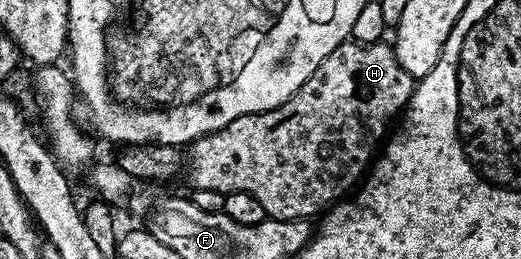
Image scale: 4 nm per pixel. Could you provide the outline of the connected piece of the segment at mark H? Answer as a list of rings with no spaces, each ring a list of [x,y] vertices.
[[[347,41],[342,43],[336,49],[332,49],[332,53],[328,53],[328,57],[324,57],[324,61],[320,61],[316,73],[312,73],[312,77],[308,77],[308,81],[304,81],[304,85],[300,85],[298,92],[288,101],[281,103],[276,109],[261,111],[255,115],[236,117],[236,121],[228,121],[228,125],[224,125],[224,129],[214,131],[211,135],[200,137],[189,144],[188,158],[184,163],[188,175],[190,171],[191,184],[189,186],[196,191],[200,189],[221,191],[225,196],[232,193],[252,193],[252,197],[256,197],[256,201],[260,201],[260,205],[264,205],[267,216],[272,219],[309,220],[310,215],[321,216],[323,212],[333,207],[343,197],[349,196],[363,182],[364,176],[372,166],[372,160],[375,158],[376,152],[383,146],[384,140],[391,130],[390,119],[396,118],[397,115],[399,118],[405,112],[406,104],[409,103],[415,86],[416,81],[396,61],[396,53],[389,42],[356,43]]]

